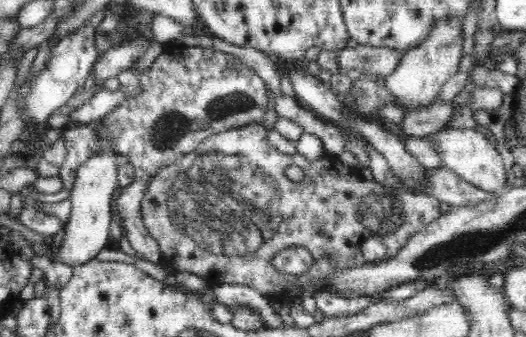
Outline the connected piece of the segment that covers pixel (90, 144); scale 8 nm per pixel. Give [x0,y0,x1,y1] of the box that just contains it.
[59,46,268,264]

